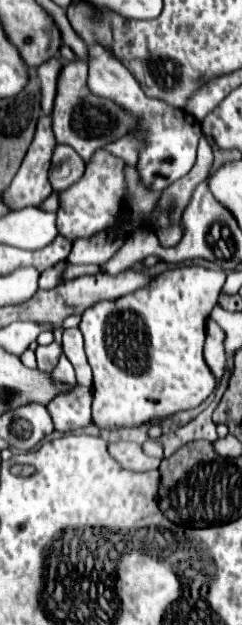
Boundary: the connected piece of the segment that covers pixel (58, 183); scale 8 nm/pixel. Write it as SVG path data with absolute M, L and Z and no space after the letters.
M56 146L50 166L50 184L54 190L62 192L70 184L78 182L84 176L86 162L68 146Z

